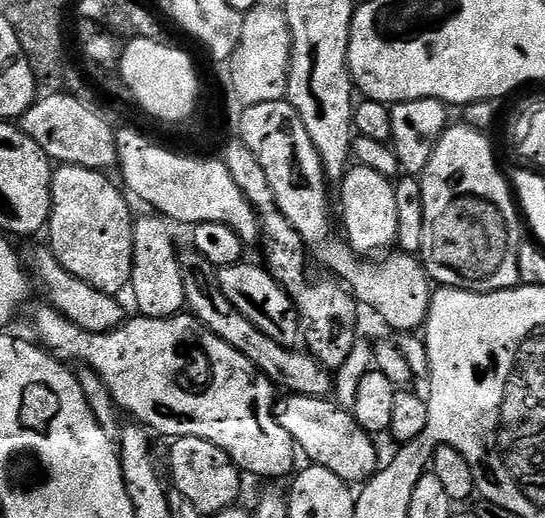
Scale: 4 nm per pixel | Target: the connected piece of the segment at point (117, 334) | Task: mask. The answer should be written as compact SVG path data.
M43 306L34 316L34 332L38 335L37 343L50 355L63 362L79 360L79 365L96 370L96 374L104 378L104 386L108 386L119 409L147 429L169 438L204 438L212 442L212 446L228 453L230 461L243 473L267 476L270 480L277 476L289 477L295 471L296 445L288 430L284 430L278 421L274 400L276 385L256 366L252 366L244 354L212 334L212 330L195 320L193 315L148 318L138 314L135 317L135 320L134 317L127 319L126 323L110 332L89 332L80 330L80 326L67 320L55 308Z

